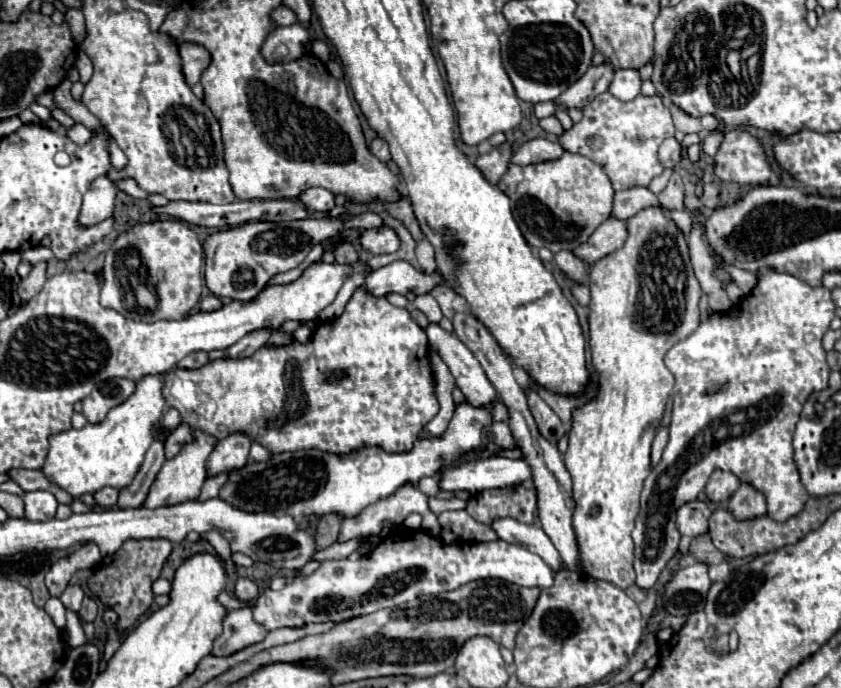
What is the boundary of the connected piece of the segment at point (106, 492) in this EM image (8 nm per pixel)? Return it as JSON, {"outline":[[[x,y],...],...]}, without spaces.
{"outline":[[[108,486],[108,488],[102,488],[100,492],[96,492],[96,494],[94,494],[94,498],[96,498],[96,502],[98,502],[102,508],[112,508],[112,506],[116,506],[118,490]]]}

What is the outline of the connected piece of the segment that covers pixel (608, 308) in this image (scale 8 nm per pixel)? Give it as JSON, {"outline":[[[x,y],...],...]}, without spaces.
{"outline":[[[660,206],[656,208],[642,208],[636,216],[626,220],[626,228],[628,228],[628,238],[624,242],[622,248],[614,250],[612,254],[604,256],[602,260],[598,260],[588,274],[588,288],[592,294],[590,300],[590,316],[588,316],[588,324],[590,324],[590,352],[592,352],[592,366],[598,372],[598,394],[586,402],[580,408],[574,408],[572,412],[572,430],[568,434],[568,450],[564,454],[564,462],[566,468],[572,476],[574,482],[574,500],[576,500],[576,510],[574,510],[574,530],[576,530],[576,538],[578,538],[578,546],[580,546],[580,556],[582,556],[582,572],[592,576],[592,578],[600,578],[606,582],[616,584],[618,588],[628,588],[634,584],[636,580],[636,572],[632,566],[634,560],[634,542],[632,542],[632,528],[634,528],[634,520],[638,516],[638,508],[640,508],[640,492],[644,486],[644,480],[650,472],[650,446],[656,434],[656,428],[662,420],[666,402],[670,398],[672,386],[674,386],[674,376],[672,372],[664,366],[664,354],[672,348],[672,344],[678,344],[680,340],[686,340],[700,324],[700,312],[698,312],[698,302],[702,298],[702,290],[698,286],[698,280],[692,272],[690,266],[690,256],[688,256],[688,240],[684,236],[684,232],[680,232],[680,228],[676,228],[676,224],[672,224],[672,220],[668,220],[668,216],[664,216],[664,210]]]}

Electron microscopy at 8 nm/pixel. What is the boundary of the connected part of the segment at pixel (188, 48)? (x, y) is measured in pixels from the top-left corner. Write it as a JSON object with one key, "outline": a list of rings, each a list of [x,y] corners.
{"outline":[[[182,42],[180,46],[180,56],[184,60],[184,76],[186,76],[186,82],[190,86],[198,84],[200,82],[200,76],[202,72],[208,68],[210,64],[210,52],[200,46],[200,44],[194,44],[194,42]]]}

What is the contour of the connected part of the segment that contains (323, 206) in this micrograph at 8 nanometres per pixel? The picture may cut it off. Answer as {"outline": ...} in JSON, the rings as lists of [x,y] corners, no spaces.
{"outline":[[[310,188],[302,192],[300,202],[310,210],[310,212],[320,212],[326,214],[334,208],[334,194],[324,190],[324,188]]]}

